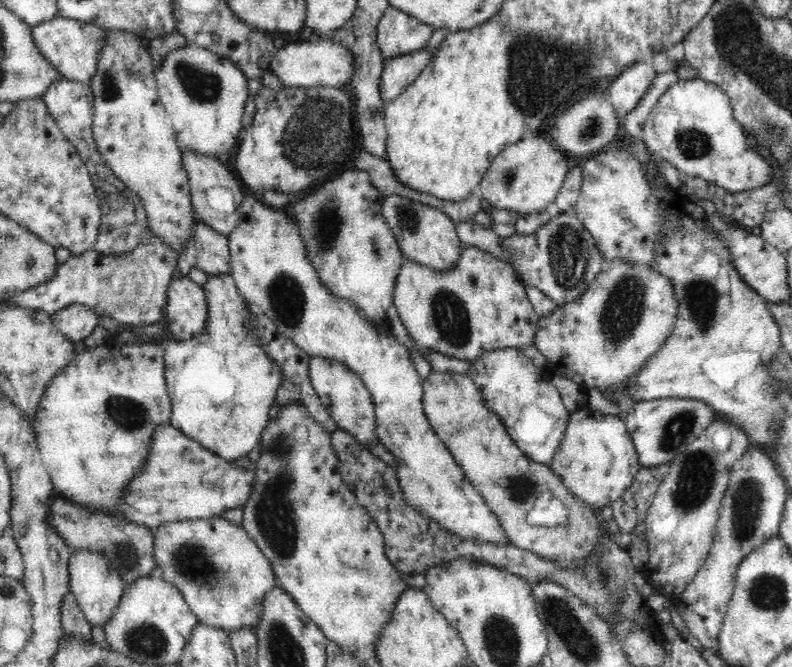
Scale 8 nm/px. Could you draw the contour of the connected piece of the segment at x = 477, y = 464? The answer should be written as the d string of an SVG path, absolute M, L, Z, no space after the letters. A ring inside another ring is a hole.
M432 370L432 374L423 379L423 409L430 427L498 517L510 543L550 559L560 567L579 565L595 551L603 525L598 510L574 496L548 464L525 456L500 417L490 412L479 388L467 374ZM546 490L568 508L566 524L556 522L554 518L530 518L536 500Z

